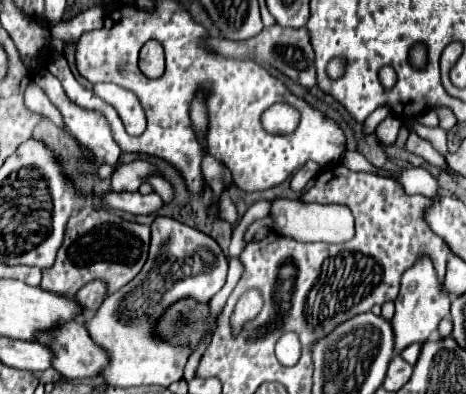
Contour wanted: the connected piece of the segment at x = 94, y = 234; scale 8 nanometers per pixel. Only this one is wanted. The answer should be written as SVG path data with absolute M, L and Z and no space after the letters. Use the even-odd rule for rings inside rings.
M85 206L69 218L65 242L57 252L55 264L49 270L43 270L41 288L71 296L91 280L105 280L109 286L109 294L113 294L115 290L131 282L133 276L143 268L147 260L147 248L149 226L123 220L113 212Z

